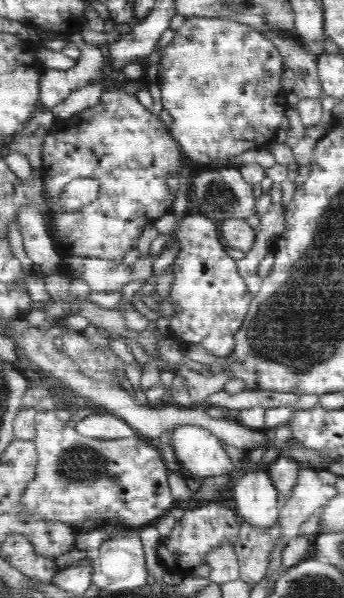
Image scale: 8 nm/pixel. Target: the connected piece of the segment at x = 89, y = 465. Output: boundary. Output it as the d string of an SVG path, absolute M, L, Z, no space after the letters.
M41 410L36 414L36 478L21 494L21 505L27 509L27 513L53 523L67 523L77 530L84 520L91 517L97 517L110 525L138 529L155 524L177 505L169 489L170 472L155 443L141 436L112 440L88 438L77 433L68 423L66 416L57 410Z

